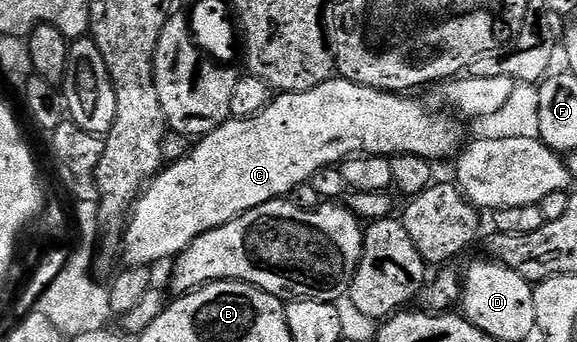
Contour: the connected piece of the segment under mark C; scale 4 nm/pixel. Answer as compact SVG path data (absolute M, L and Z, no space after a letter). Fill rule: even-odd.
M333 76L314 88L303 90L301 94L277 93L266 109L252 118L229 117L217 130L203 135L185 158L165 165L144 187L127 219L128 231L124 234L127 265L132 268L152 268L155 262L167 263L194 240L198 240L202 232L210 232L234 220L237 214L245 214L267 202L283 199L302 183L311 182L314 172L350 158L369 154L409 154L429 160L451 159L466 142L464 130L459 126L461 123L451 113L435 114L422 103L408 97L412 96L375 90L373 86L363 86L346 77Z

